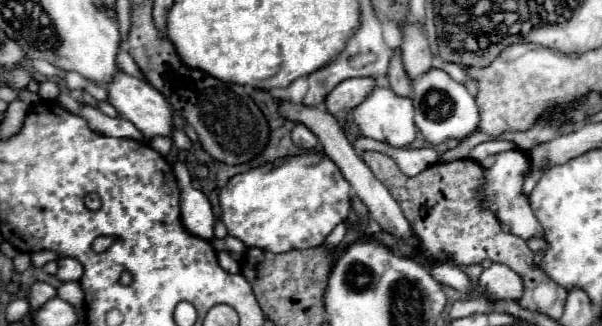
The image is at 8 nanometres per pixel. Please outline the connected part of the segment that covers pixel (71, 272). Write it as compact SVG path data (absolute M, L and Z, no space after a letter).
M59 258L59 270L57 270L57 278L61 282L79 282L79 278L83 276L83 266L73 260L73 258Z

